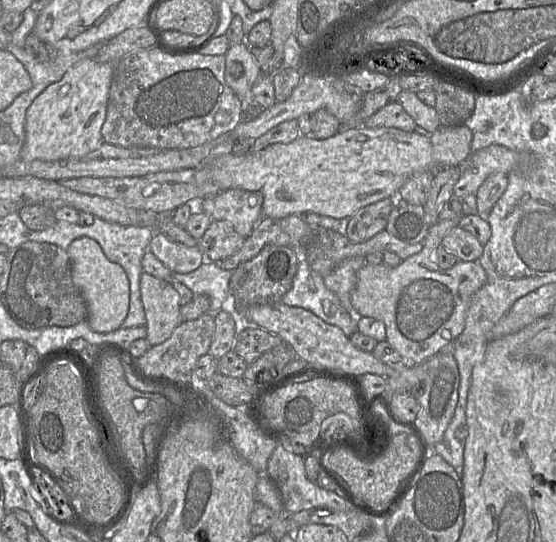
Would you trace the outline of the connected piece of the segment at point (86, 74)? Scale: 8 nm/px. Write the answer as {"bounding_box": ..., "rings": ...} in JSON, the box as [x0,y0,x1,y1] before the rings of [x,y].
{"bounding_box":[20,59,115,161],"rings":[[[84,59],[68,69],[60,81],[45,89],[27,110],[26,137],[20,159],[54,161],[96,151],[104,143],[101,129],[106,120],[114,70],[115,64]]]}

